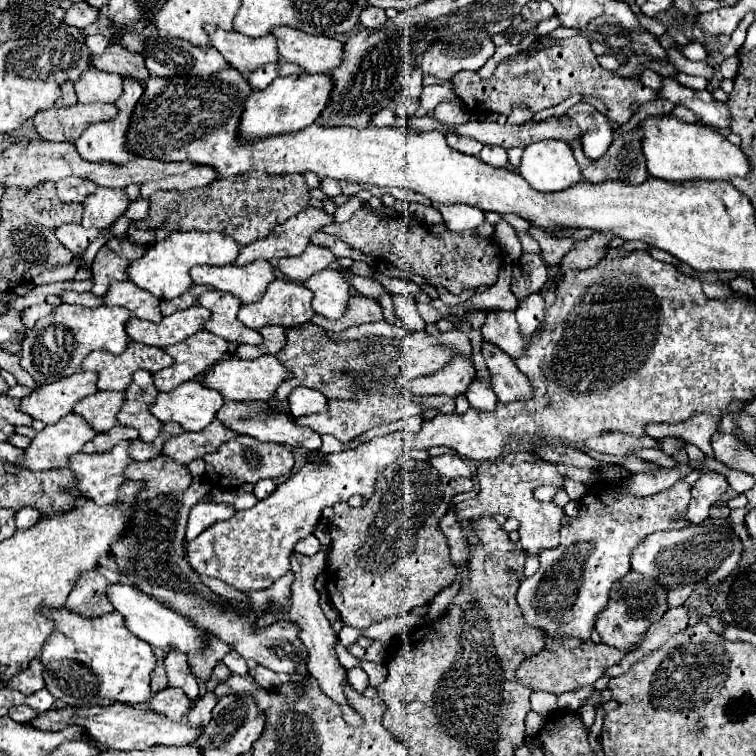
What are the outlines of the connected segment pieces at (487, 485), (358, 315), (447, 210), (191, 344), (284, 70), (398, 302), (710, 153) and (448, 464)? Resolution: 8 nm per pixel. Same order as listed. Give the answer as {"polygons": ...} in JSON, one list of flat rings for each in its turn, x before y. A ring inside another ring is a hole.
{"polygons":[[[511,452,497,460,481,462,477,468,477,482,479,482,477,496,473,500,465,500,457,504,459,520,471,520,483,512,501,514,505,518,517,518,521,522,521,528,519,528,521,544,529,554,539,554,547,548,559,546,559,524,561,524,563,510,533,498,533,490,537,486,543,486,543,484,561,486,563,478,557,472,555,464,541,460,531,452]],[[357,296,347,302,347,310,339,320,323,320,323,316,313,316,309,322,327,332,341,332,351,326,359,326,363,322,379,322,379,320,383,320,383,312,379,304,371,298]],[[437,204,437,210,441,212,445,226,451,232,477,228,483,222,483,212,467,204]],[[199,330,183,342,165,346,163,350,173,358,173,366,163,368,153,374,153,384,159,392,171,392,179,384,193,380,205,374,207,368,215,366,223,354,227,354,229,342,207,332]],[[279,60,279,62,271,62,271,64,263,64,263,66,259,66,257,70,253,70,251,74,249,74,249,84,251,84,251,88,253,90,263,90,263,88,267,88,277,76,291,76,291,74,303,74,303,70,299,68,299,66,295,66,295,64,289,64,289,62,283,62,283,60]],[[390,294,395,306,395,312,402,322,411,324,412,328,407,331,421,331,426,327,425,321,419,315,414,297],[417,328,417,329,416,329]],[[649,116,639,122,643,132,641,150,647,158,647,172,651,176,683,182,683,180,731,180,735,176,745,178,751,164,743,156,739,146,733,146,719,130,705,124,687,124,675,116]],[[443,454,443,456,429,456,427,464,431,464,439,474,447,478,471,478,471,472,467,464,453,454]]]}

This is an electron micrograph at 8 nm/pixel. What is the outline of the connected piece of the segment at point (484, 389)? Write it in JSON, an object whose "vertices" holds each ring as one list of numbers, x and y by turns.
{"vertices":[[475,376,473,382,469,384,465,396,467,396,467,400,469,400,469,404,471,404,473,408,487,410,487,412,493,410,493,408,495,408,495,402,497,402,497,396,495,396,495,392,491,390,491,386,489,386,485,380,477,378,477,376]]}

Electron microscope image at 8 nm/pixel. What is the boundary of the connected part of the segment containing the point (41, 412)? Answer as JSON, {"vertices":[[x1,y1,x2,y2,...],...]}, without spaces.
{"vertices":[[81,370,59,382,43,384,21,400,19,410,33,420,55,424,59,418,67,416,81,398,95,394,95,380,95,372]]}

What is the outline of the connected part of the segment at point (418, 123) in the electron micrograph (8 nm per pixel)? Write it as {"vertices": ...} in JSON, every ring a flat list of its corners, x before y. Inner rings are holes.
{"vertices":[[423,116,423,118,413,118,411,126,419,132,427,132,427,130,439,130,439,132,447,132,445,126,441,126,439,122,435,122,435,118,431,116]]}

